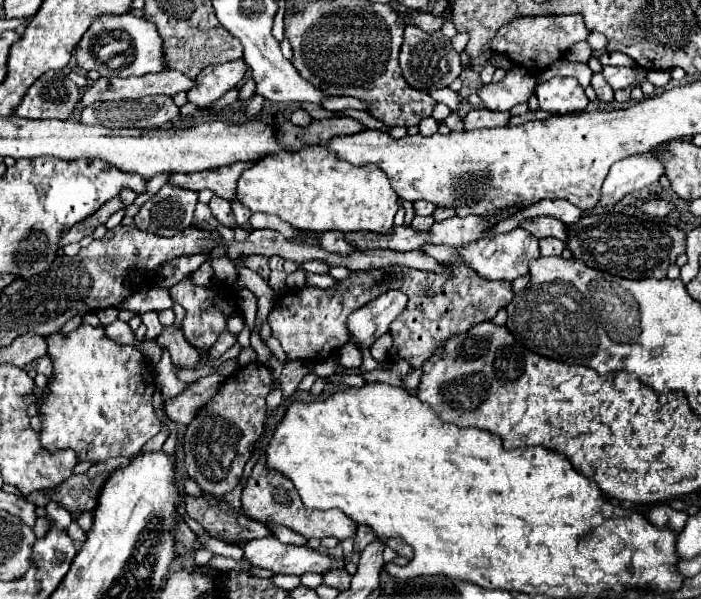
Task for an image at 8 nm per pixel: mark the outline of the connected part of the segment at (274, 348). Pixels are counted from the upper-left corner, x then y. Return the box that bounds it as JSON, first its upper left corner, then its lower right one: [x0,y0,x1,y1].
[265,337,288,364]

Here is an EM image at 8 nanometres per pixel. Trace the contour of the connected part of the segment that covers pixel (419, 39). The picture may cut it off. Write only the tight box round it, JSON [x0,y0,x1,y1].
[399,24,461,92]

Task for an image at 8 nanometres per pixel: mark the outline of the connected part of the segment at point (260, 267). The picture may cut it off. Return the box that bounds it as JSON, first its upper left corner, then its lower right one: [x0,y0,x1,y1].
[245,256,269,280]

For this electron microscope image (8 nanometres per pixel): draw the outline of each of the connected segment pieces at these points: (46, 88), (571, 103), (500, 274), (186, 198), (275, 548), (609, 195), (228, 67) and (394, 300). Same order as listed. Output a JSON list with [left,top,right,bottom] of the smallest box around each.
[[15,72,81,120],[535,76,589,114],[421,228,539,280],[135,184,197,230],[243,536,345,576],[599,146,665,206],[187,58,247,108],[347,290,405,348]]

